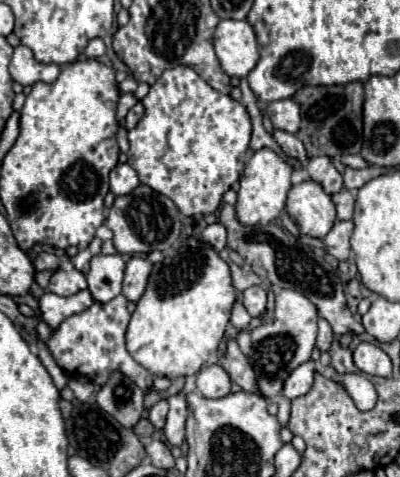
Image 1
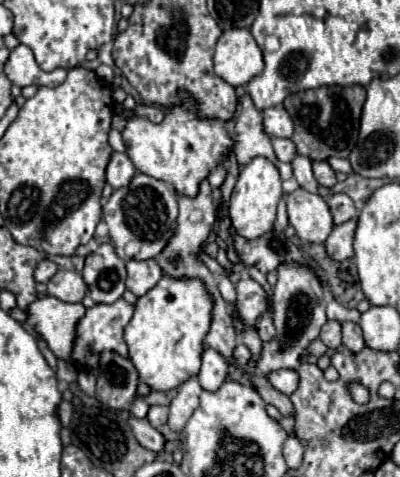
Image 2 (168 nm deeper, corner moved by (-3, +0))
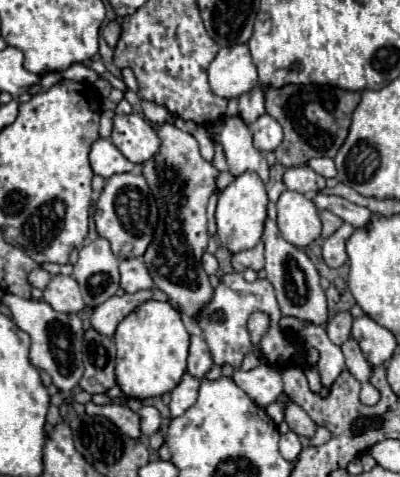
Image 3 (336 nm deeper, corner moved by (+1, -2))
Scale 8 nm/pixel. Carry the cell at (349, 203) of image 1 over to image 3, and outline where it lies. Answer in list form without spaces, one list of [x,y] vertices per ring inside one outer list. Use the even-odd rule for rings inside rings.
[[[322,210],[320,212],[320,220],[322,220],[322,236],[320,238],[328,238],[328,236],[332,236],[340,226],[342,226],[342,220],[336,216],[336,214],[332,214],[332,212],[328,212],[328,210]]]

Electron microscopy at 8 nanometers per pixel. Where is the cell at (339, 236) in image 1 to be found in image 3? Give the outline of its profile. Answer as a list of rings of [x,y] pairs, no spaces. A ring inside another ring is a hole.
[[[342,224],[328,240],[324,240],[324,244],[322,244],[322,256],[324,256],[324,262],[330,268],[340,268],[348,260],[346,240],[352,236],[352,232],[354,232],[352,226]]]

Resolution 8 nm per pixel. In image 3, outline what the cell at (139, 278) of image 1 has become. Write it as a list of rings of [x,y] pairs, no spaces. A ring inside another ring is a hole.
[[[126,258],[120,262],[120,288],[124,292],[138,292],[152,286],[154,282],[142,258]]]

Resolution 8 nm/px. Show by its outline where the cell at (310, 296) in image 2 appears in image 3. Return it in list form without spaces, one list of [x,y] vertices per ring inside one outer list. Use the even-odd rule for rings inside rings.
[[[270,218],[264,224],[262,242],[266,246],[266,266],[264,266],[264,270],[268,272],[268,282],[276,288],[276,298],[278,298],[282,314],[302,318],[302,320],[306,320],[310,324],[316,324],[316,326],[320,326],[320,324],[324,326],[326,320],[328,320],[326,294],[320,286],[320,276],[318,276],[318,270],[312,264],[312,260],[304,254],[304,250],[286,242],[282,238],[276,222],[270,220]]]

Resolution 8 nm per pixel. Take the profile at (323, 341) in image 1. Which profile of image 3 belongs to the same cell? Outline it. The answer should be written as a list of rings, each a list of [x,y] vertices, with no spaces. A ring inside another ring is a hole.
[[[338,312],[338,314],[326,324],[328,338],[330,338],[336,346],[342,346],[342,344],[350,338],[350,328],[352,328],[352,316],[350,316],[350,312]]]

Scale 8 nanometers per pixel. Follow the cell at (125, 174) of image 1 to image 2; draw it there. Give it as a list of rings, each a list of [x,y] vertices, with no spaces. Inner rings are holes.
[[[114,152],[108,162],[108,168],[106,168],[106,182],[112,188],[124,188],[130,184],[130,180],[134,176],[136,176],[136,170],[134,170],[132,162],[128,160],[128,156]]]

